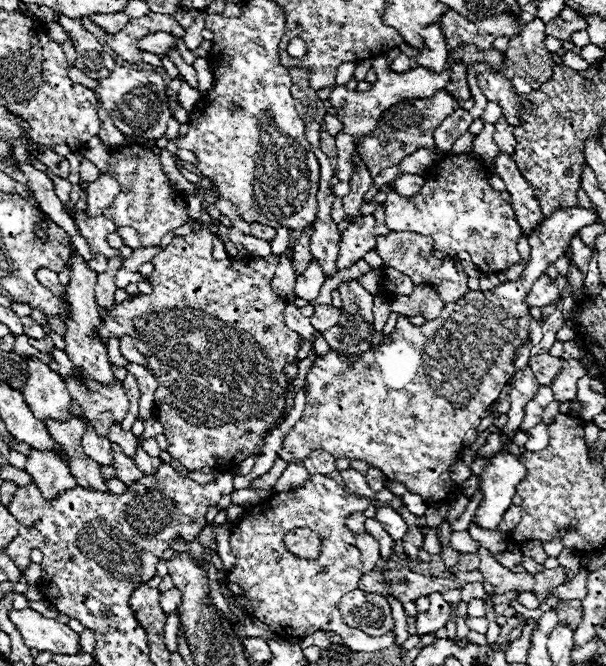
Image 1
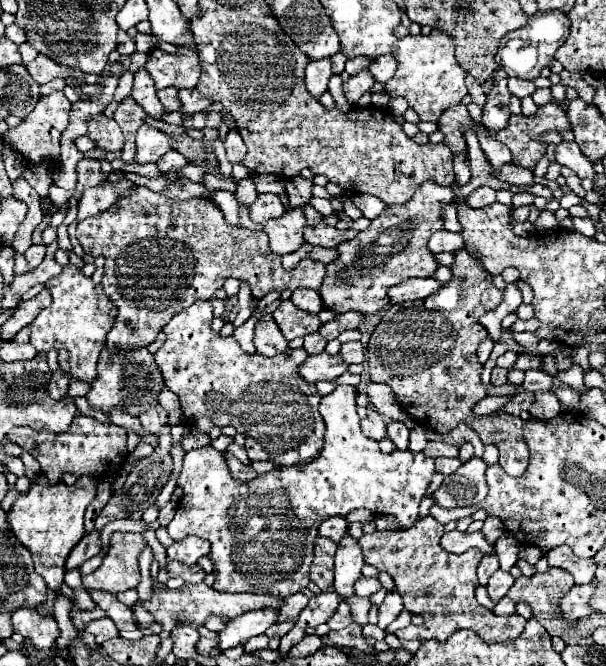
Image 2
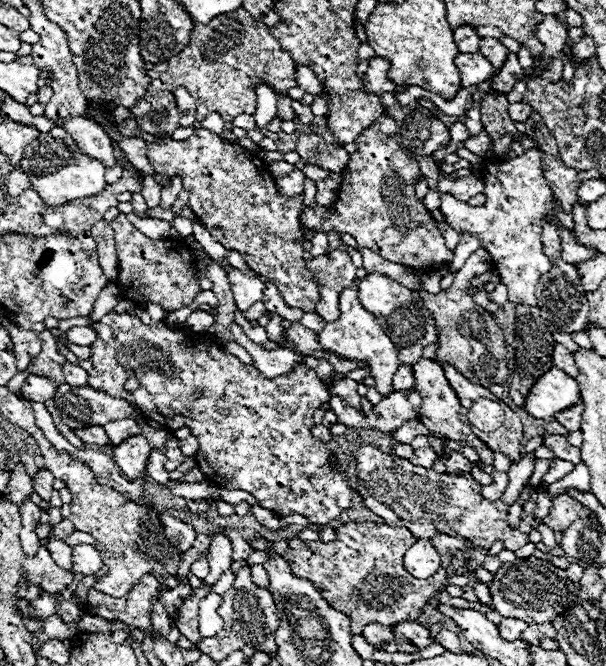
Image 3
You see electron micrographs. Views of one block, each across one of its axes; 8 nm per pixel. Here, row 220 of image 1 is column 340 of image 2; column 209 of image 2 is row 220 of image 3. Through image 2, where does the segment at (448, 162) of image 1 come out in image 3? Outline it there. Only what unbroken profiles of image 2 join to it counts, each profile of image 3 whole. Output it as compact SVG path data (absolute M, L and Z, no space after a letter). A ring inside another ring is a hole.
M528 150L508 162L486 160L482 166L484 176L484 206L470 206L454 196L442 196L442 214L456 232L468 232L480 240L496 264L502 284L508 288L508 300L514 304L536 306L536 285L539 278L551 268L549 258L543 253L540 234L542 216L556 220L552 212L552 190L544 182L541 169L542 152Z

